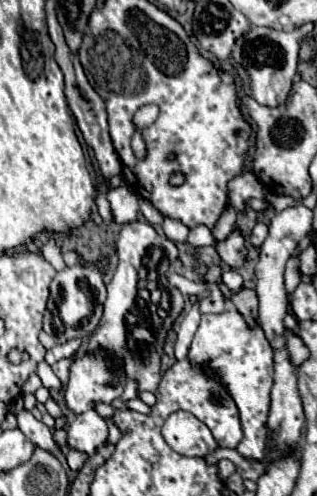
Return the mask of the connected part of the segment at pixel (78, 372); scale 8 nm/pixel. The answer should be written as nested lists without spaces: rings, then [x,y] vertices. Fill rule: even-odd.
[[[96,351],[92,355],[84,355],[72,363],[70,381],[64,391],[64,403],[72,413],[80,415],[80,413],[88,411],[90,407],[96,407],[98,403],[112,403],[114,399],[118,399],[124,391],[124,385],[126,385],[126,377],[124,377],[124,371],[120,369],[120,361],[108,363],[106,355],[102,351]],[[114,367],[118,367],[118,371],[114,371]]]

